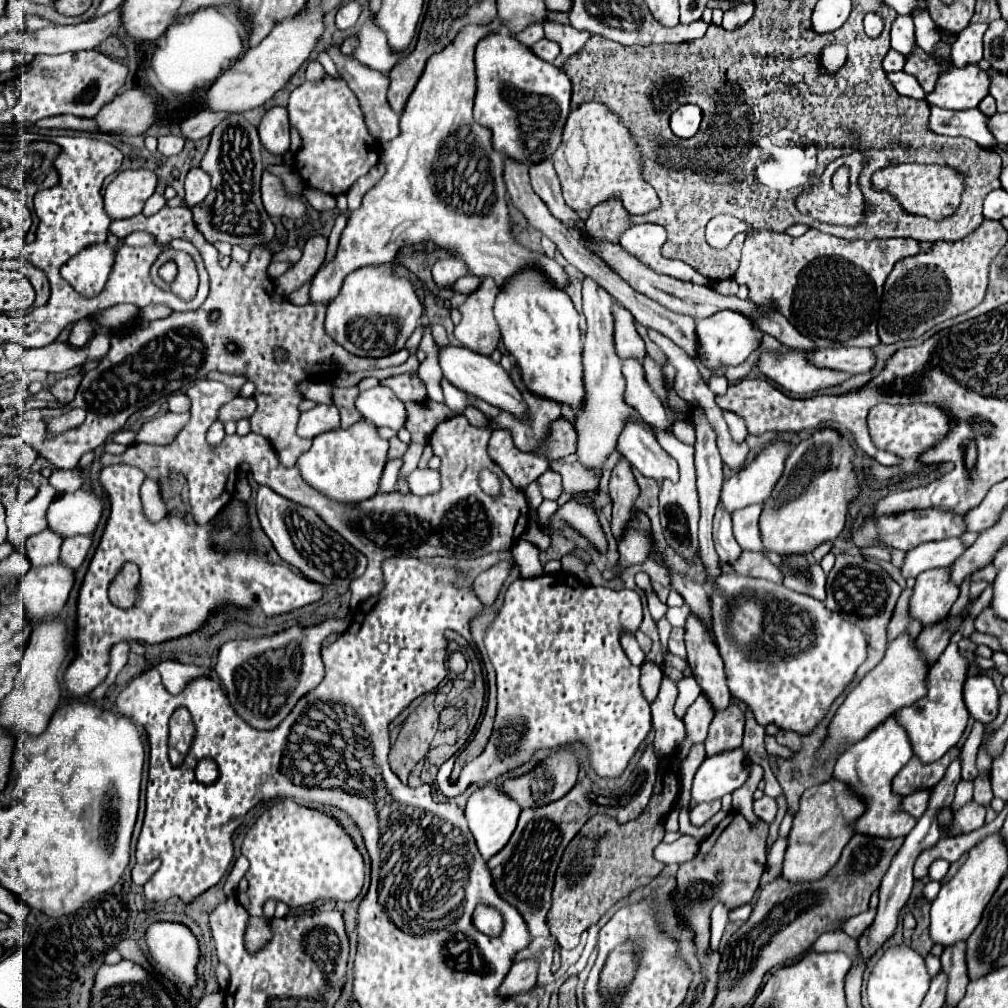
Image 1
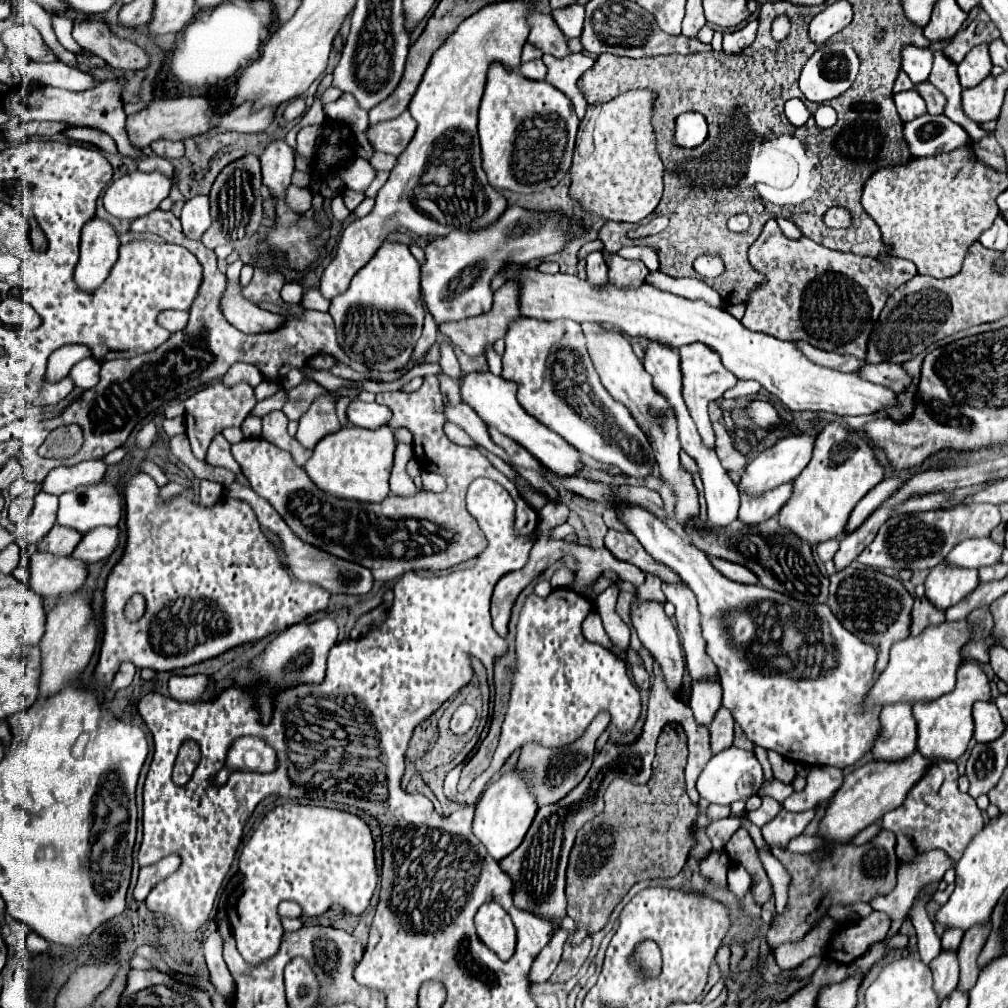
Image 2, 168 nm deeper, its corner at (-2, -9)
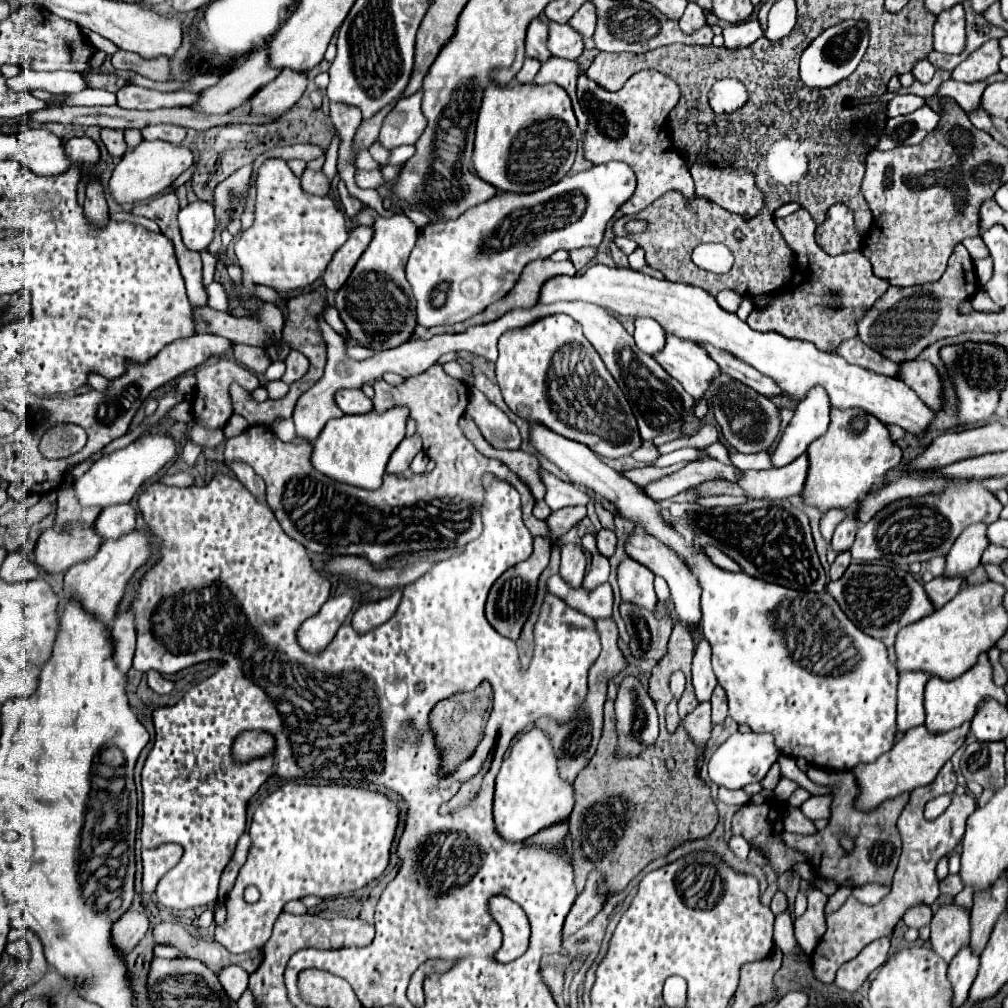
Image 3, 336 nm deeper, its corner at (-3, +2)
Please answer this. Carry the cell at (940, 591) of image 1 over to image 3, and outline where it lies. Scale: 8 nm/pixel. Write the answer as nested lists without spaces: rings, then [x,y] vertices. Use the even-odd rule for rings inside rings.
[[[973,524],[961,532],[961,536],[955,540],[953,548],[947,554],[945,562],[945,578],[963,576],[965,572],[973,572],[979,566],[981,554],[987,548],[987,526],[985,524]]]

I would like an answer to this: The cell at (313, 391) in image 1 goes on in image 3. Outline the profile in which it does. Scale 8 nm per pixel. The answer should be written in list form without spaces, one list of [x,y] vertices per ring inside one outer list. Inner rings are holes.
[[[275,380],[275,382],[269,382],[265,388],[269,392],[269,398],[281,398],[281,396],[287,394],[287,388],[289,386],[283,380]]]

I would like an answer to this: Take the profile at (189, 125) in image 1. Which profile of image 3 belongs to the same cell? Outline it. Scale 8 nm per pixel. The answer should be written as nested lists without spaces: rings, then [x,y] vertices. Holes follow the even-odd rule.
[[[281,72],[251,98],[251,116],[279,118],[301,98],[305,88],[307,74]]]

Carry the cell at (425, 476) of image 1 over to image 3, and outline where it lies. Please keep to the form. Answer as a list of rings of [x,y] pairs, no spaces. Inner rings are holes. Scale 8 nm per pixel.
[[[415,434],[415,436],[411,436],[411,438],[405,438],[405,440],[397,446],[397,450],[393,452],[393,456],[391,456],[389,464],[387,464],[387,472],[389,472],[389,474],[401,474],[401,472],[405,472],[405,470],[409,468],[411,460],[413,460],[415,454],[421,450],[419,440],[413,440],[413,438],[419,438],[419,436]]]

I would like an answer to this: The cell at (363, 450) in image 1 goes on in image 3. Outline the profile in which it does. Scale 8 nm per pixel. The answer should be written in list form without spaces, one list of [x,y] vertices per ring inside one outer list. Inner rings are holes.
[[[391,408],[383,414],[367,412],[359,416],[341,416],[329,420],[313,442],[311,464],[331,480],[351,484],[365,490],[377,490],[383,484],[383,474],[393,450],[405,438],[407,408]]]

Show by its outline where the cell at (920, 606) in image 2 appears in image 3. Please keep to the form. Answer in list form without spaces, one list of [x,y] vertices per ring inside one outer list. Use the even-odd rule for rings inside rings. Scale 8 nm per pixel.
[[[939,576],[939,578],[933,578],[931,582],[927,582],[923,588],[925,588],[933,608],[939,610],[961,590],[961,578],[959,580],[945,580]]]

